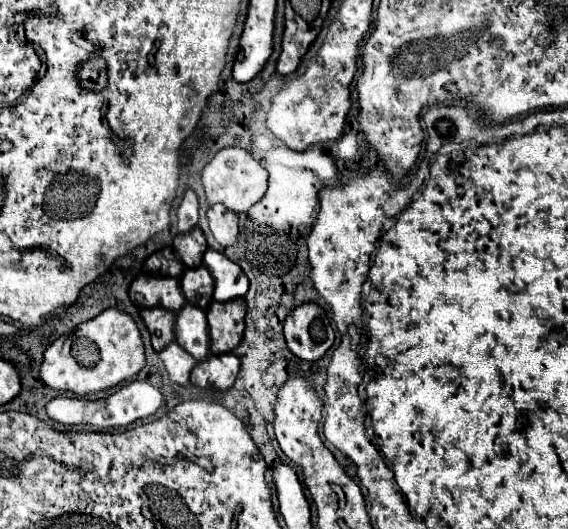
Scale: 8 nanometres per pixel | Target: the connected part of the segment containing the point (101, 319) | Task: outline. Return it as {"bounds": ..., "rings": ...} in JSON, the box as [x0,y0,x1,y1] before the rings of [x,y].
{"bounds":[40,309,144,395],"rings":[[[106,309],[98,317],[78,325],[72,333],[58,337],[46,351],[44,351],[44,361],[40,365],[40,379],[58,391],[72,391],[76,395],[86,395],[86,393],[96,393],[110,389],[130,377],[134,377],[142,367],[144,367],[144,345],[140,331],[134,323],[134,319],[118,309]]]}

